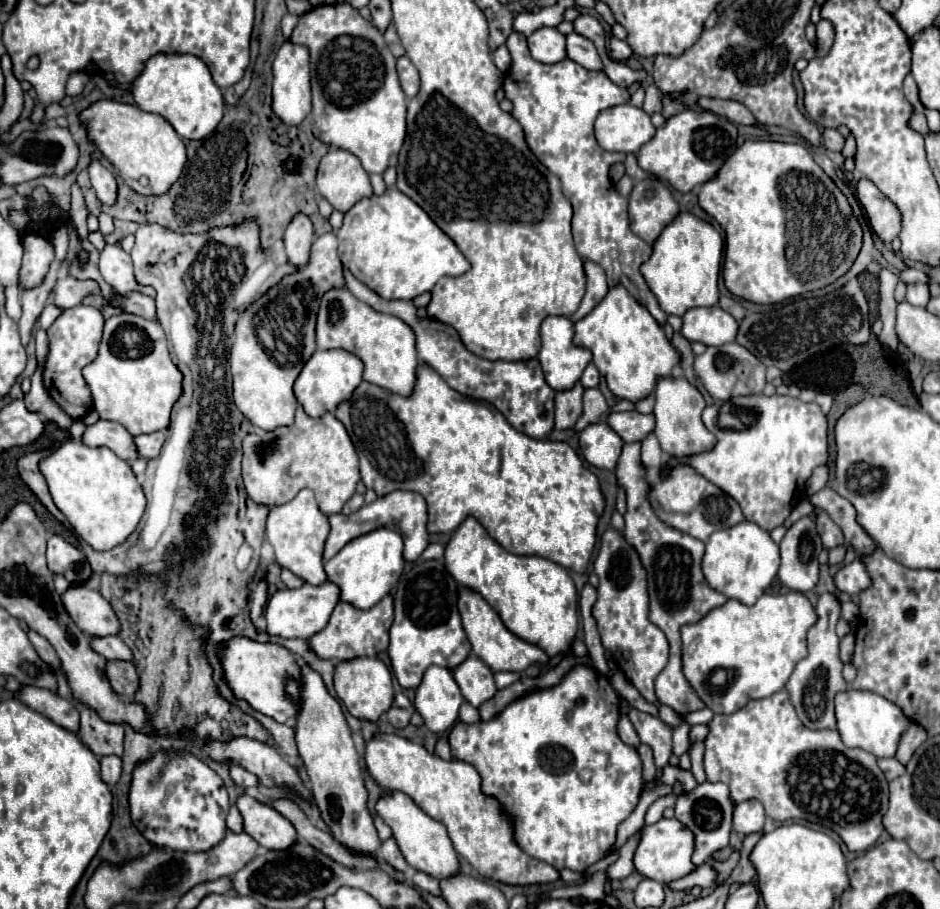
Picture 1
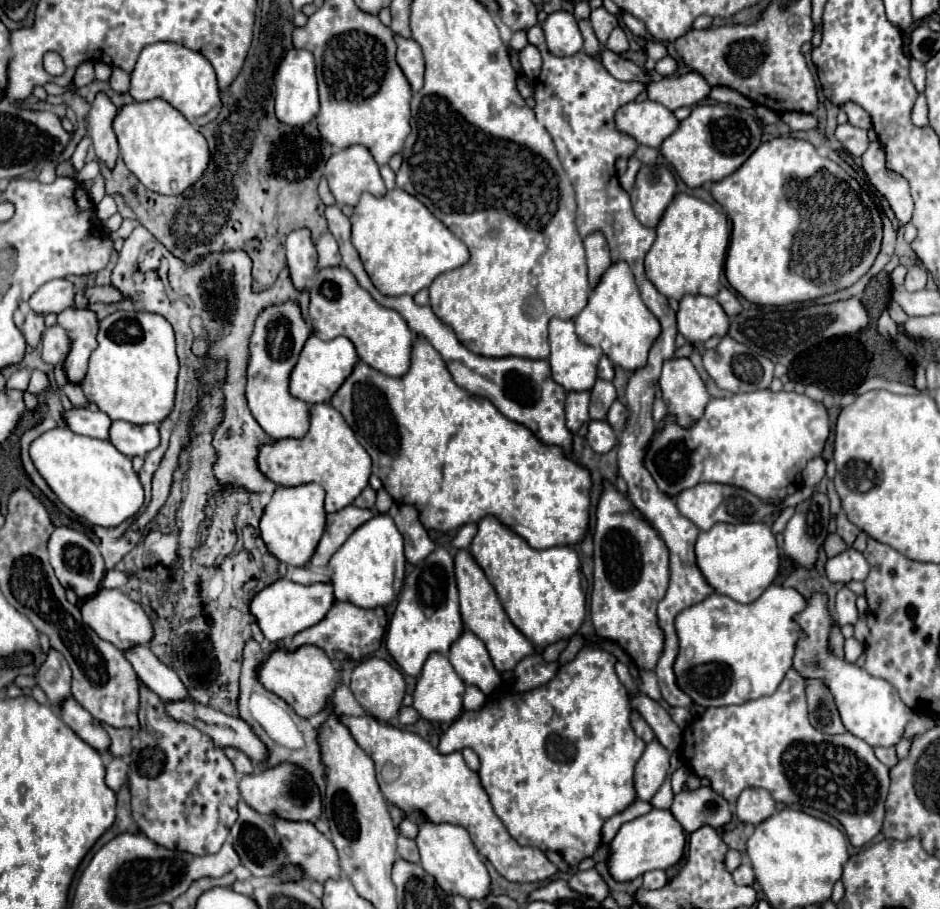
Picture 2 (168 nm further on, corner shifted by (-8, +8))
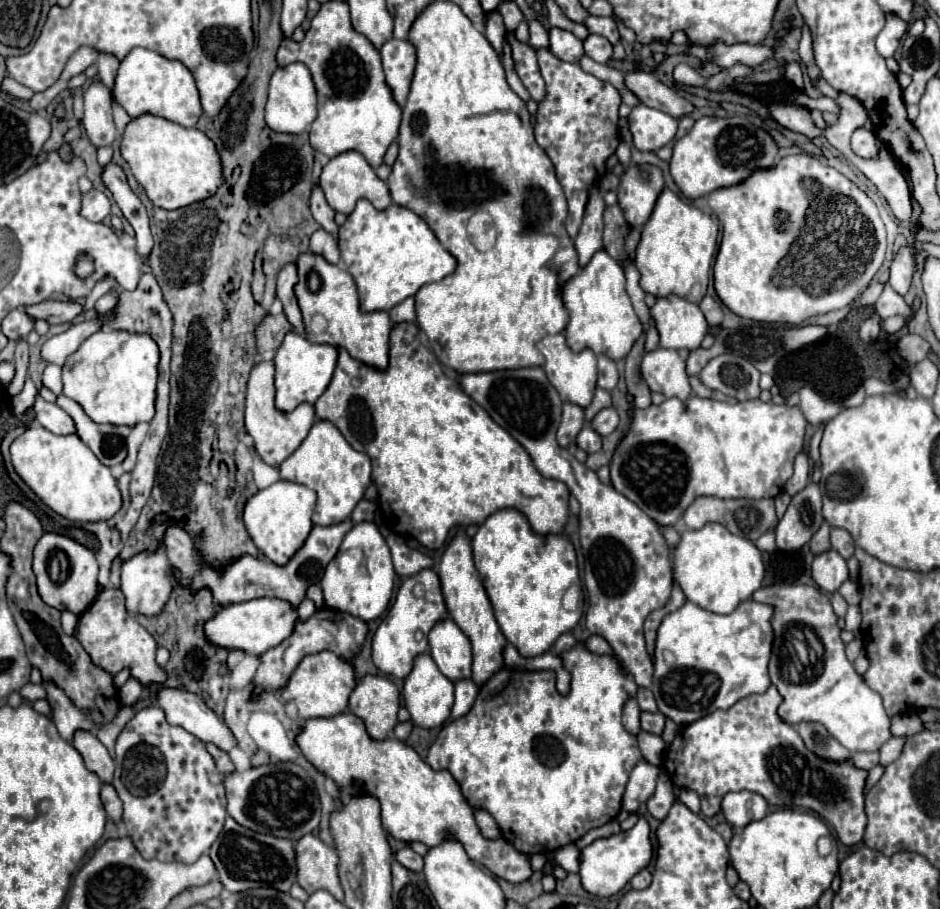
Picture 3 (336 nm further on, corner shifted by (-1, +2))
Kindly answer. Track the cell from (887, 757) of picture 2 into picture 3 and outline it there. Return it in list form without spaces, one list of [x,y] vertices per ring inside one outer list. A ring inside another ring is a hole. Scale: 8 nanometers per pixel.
[[[856,752],[852,756],[852,764],[856,768],[862,768],[862,770],[870,770],[874,766],[878,766],[878,752]]]

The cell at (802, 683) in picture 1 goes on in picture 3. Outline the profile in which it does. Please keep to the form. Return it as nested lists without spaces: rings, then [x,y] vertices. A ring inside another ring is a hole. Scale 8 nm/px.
[[[798,724],[796,732],[802,736],[806,748],[810,748],[816,756],[822,756],[824,760],[834,760],[834,762],[842,762],[848,760],[852,754],[842,748],[842,744],[838,744],[838,740],[834,740],[828,730],[820,724]]]

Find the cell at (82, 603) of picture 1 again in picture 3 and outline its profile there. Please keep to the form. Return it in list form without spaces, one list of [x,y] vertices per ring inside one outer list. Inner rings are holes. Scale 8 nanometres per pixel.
[[[102,590],[94,604],[78,618],[74,636],[80,640],[90,660],[94,660],[94,664],[98,664],[104,672],[118,674],[120,670],[130,668],[130,676],[146,688],[150,684],[164,684],[168,678],[166,670],[156,664],[156,640],[136,622],[136,616],[126,612],[124,594],[120,590]]]

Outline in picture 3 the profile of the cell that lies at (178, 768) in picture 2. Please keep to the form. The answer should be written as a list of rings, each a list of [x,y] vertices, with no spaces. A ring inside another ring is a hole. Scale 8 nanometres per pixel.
[[[146,706],[134,714],[134,718],[126,724],[122,734],[116,740],[116,764],[118,774],[112,782],[120,800],[124,802],[122,822],[142,856],[156,858],[156,860],[178,860],[192,864],[208,852],[214,844],[218,834],[224,828],[226,820],[226,790],[224,790],[224,776],[216,770],[212,756],[206,752],[202,740],[192,736],[180,726],[172,726],[166,722],[162,708]]]

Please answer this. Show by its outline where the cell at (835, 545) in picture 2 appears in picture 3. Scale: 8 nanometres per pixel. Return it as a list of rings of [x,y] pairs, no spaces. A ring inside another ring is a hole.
[[[822,522],[818,532],[812,536],[810,550],[812,550],[812,554],[822,554],[822,552],[830,550],[830,526],[826,522]]]

